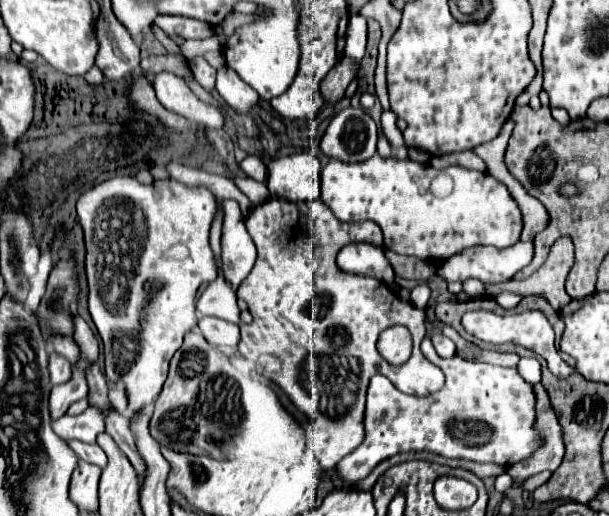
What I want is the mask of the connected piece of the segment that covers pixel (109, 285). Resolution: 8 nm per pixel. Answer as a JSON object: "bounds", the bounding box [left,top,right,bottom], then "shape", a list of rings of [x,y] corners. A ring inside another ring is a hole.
{"bounds":[76,175,218,415],"shape":[[[116,175],[84,191],[76,209],[86,241],[88,309],[104,343],[106,377],[112,383],[124,383],[128,411],[134,415],[160,395],[172,355],[180,349],[184,335],[198,323],[194,313],[196,293],[202,283],[210,283],[218,275],[208,245],[216,201],[206,187],[188,187],[176,179],[156,179],[152,185],[142,185],[134,177]]]}

